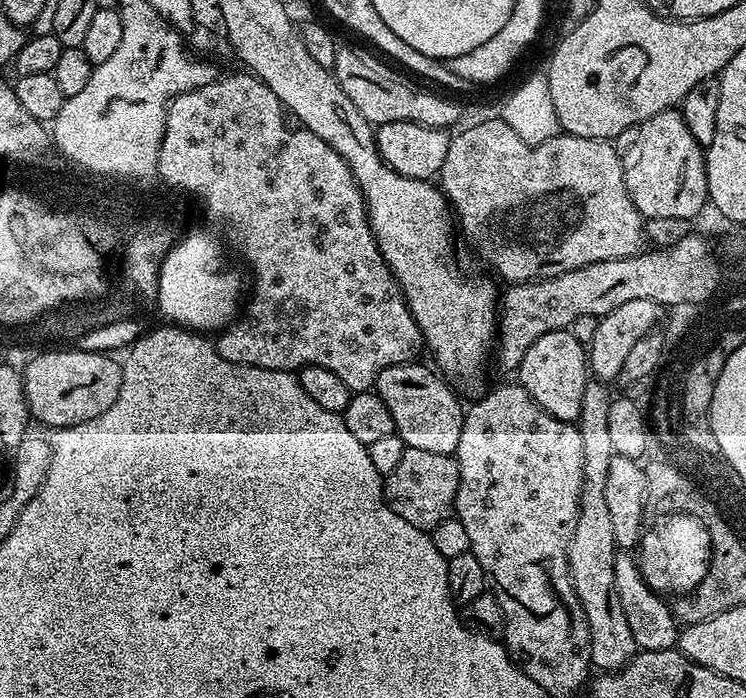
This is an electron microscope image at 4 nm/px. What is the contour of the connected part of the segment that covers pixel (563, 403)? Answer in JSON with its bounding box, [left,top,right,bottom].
[518,330,590,421]

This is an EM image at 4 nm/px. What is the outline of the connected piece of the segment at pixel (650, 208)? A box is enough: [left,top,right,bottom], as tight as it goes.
[614,110,710,220]

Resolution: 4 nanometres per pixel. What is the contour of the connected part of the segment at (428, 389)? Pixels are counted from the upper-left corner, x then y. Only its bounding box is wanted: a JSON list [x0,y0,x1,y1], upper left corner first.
[374,363,465,455]

